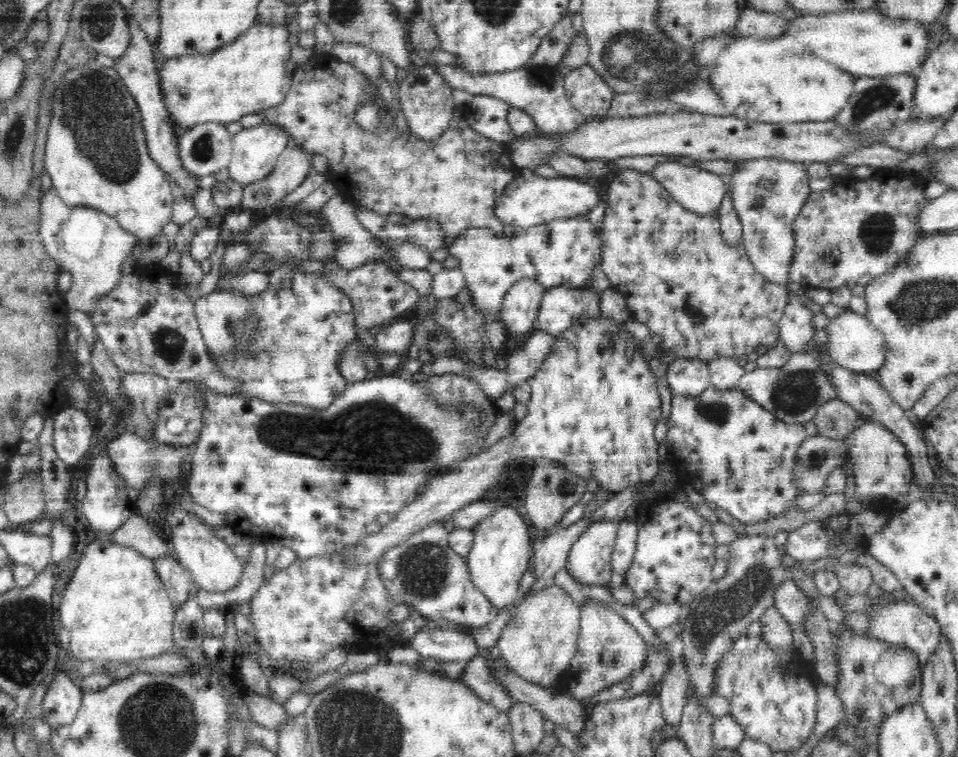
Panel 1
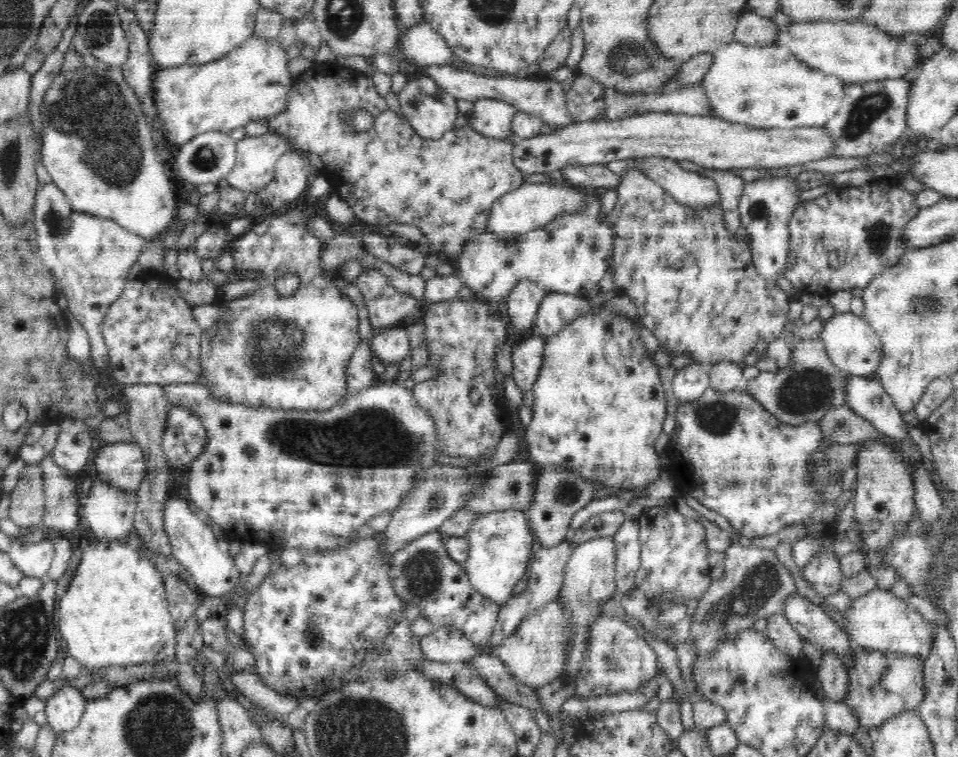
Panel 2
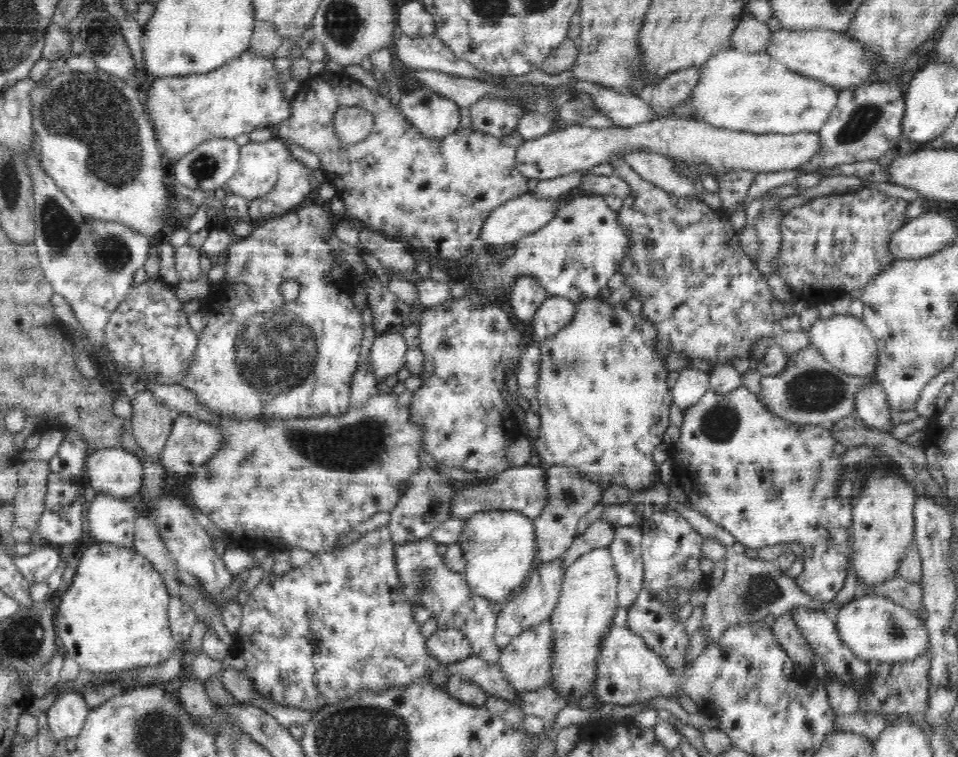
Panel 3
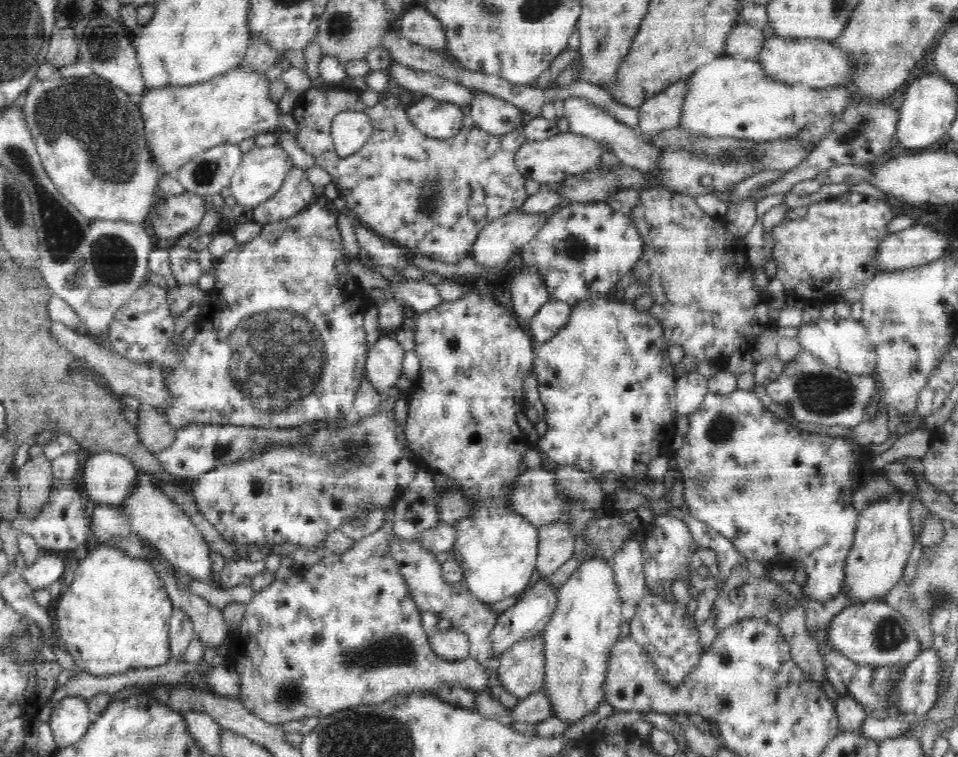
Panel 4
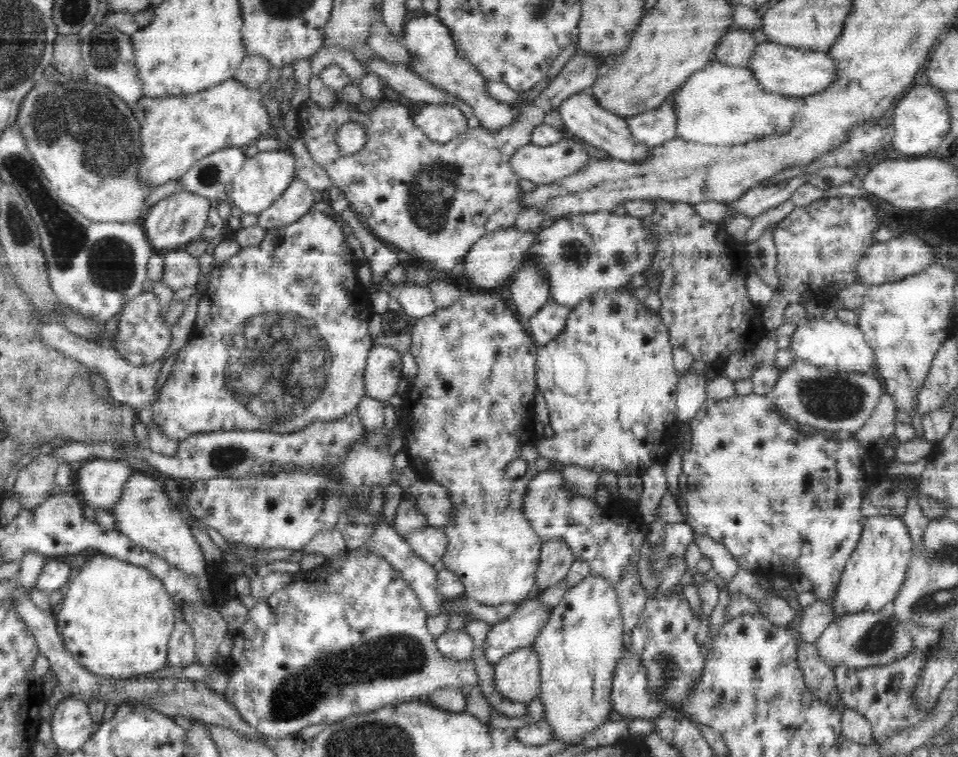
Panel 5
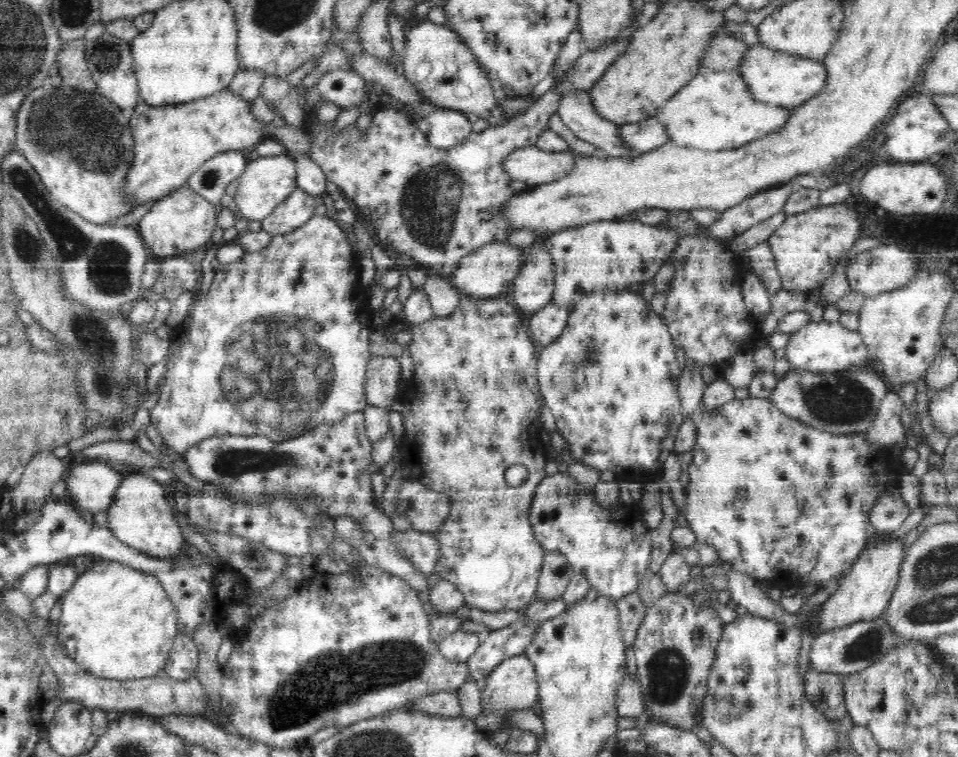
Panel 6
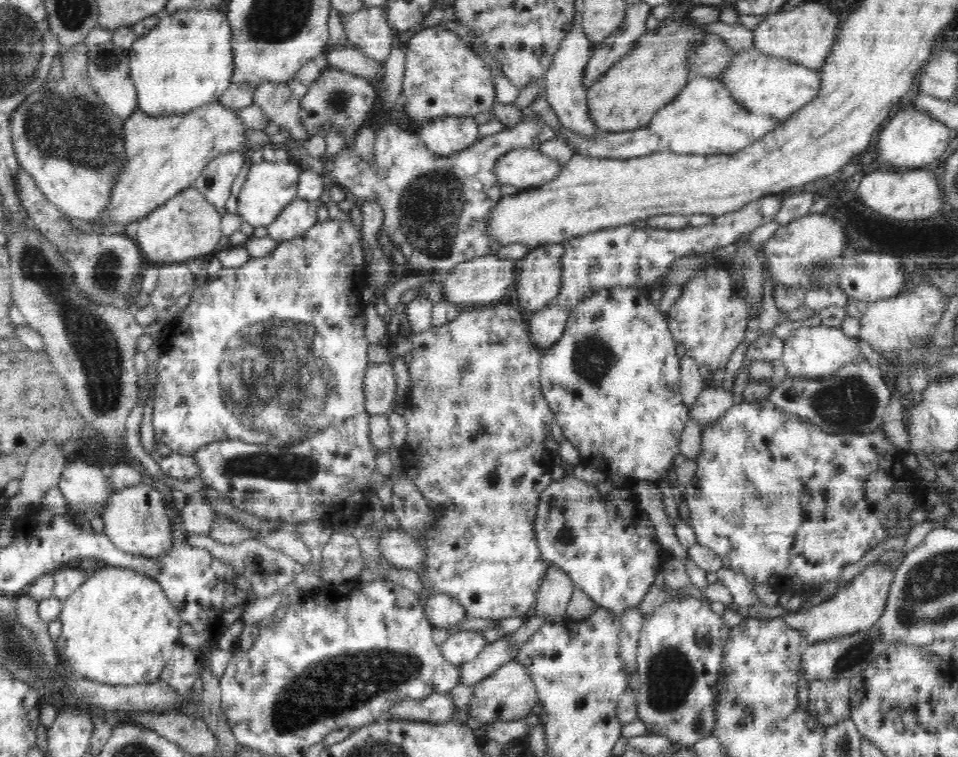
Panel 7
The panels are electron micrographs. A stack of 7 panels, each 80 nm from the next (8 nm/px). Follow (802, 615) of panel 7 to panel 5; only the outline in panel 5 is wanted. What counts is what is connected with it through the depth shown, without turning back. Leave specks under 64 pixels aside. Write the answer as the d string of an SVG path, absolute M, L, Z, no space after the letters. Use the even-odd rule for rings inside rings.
M874 515L865 517L861 540L846 563L836 594L830 600L834 607L834 620L846 613L888 609L896 598L910 558L912 540L903 517L898 515Z

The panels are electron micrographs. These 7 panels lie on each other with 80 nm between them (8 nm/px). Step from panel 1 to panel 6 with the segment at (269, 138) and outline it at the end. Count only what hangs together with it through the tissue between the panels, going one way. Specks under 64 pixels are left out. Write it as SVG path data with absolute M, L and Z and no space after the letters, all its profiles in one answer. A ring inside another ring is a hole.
M289 154L280 156L261 156L255 160L248 160L238 178L235 192L234 209L242 217L250 220L266 218L271 212L289 197L297 186L297 170L295 159Z

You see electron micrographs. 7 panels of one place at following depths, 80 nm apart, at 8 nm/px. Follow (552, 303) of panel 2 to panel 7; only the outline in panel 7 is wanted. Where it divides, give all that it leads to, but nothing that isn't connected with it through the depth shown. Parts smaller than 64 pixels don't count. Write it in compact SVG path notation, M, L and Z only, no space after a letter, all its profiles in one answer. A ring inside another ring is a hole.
M548 306L538 310L530 318L529 337L541 351L550 348L564 335L569 320L569 310L558 306Z

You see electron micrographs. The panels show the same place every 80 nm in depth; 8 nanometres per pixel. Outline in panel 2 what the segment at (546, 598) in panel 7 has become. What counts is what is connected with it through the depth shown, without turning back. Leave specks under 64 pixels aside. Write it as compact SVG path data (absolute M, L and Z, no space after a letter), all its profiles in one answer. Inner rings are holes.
M548 468L539 472L535 484L535 497L527 510L529 525L537 541L536 545L552 547L564 544L572 516L576 511L590 504L597 487L595 482L587 481L580 475L574 476L570 472L552 472Z

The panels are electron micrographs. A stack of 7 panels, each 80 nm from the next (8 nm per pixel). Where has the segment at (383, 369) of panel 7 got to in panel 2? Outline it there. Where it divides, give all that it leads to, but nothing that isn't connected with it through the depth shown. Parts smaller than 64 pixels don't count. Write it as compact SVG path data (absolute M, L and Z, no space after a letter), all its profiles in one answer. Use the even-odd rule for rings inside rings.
M396 327L387 329L382 334L372 335L372 348L378 358L387 364L399 364L410 355L410 341L407 328Z

